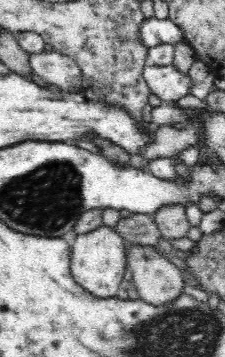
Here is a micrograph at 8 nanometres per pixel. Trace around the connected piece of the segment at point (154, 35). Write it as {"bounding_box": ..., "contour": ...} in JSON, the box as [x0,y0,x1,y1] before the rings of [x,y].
{"bounding_box":[141,17,186,47],"contour":[[[169,17],[145,19],[141,26],[141,35],[143,35],[141,39],[143,39],[145,47],[155,47],[164,43],[176,45],[186,41],[183,30],[179,29],[179,26],[175,25]]]}

